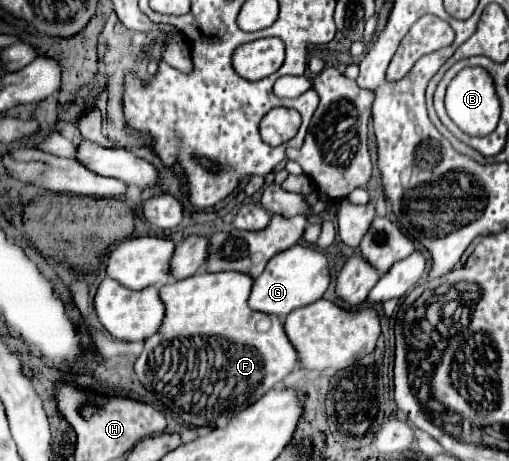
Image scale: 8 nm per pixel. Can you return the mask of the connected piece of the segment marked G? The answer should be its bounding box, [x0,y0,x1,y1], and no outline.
[250,244,330,318]

